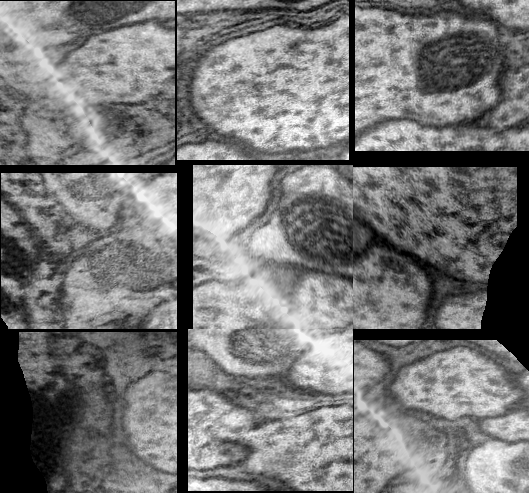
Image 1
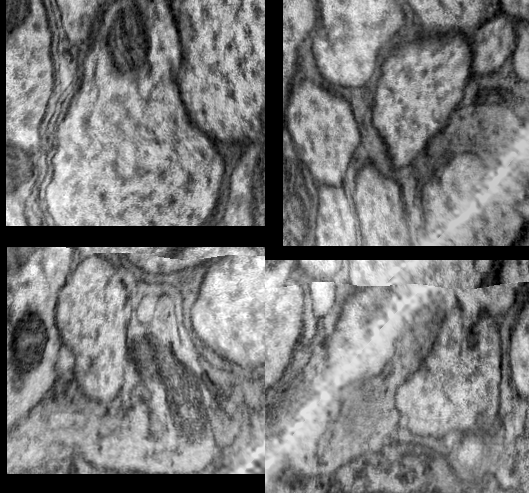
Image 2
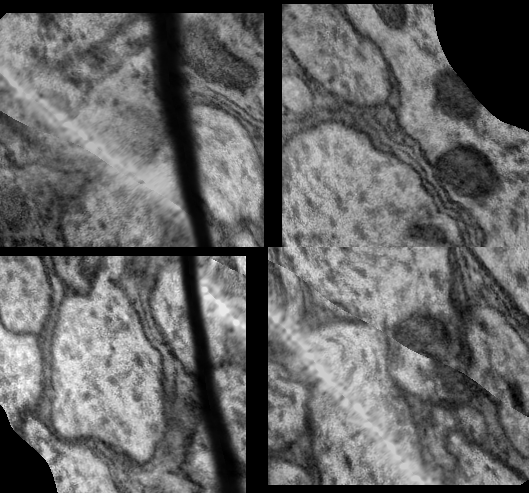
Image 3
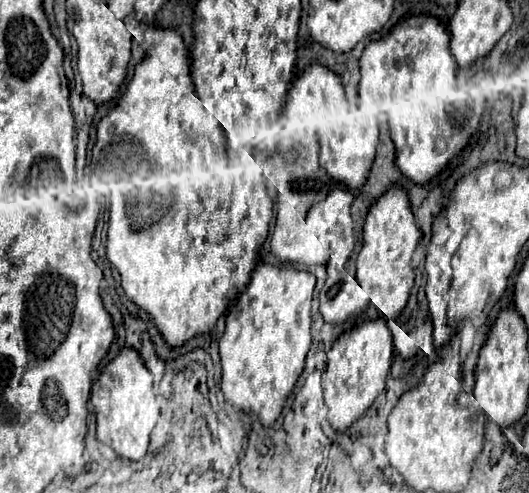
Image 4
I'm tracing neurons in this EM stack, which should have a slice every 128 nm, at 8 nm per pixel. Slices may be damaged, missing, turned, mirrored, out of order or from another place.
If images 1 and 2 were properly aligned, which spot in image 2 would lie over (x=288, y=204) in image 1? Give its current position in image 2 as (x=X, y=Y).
(x=256, y=220)

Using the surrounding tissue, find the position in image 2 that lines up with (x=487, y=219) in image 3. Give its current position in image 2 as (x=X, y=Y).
(x=32, y=124)

